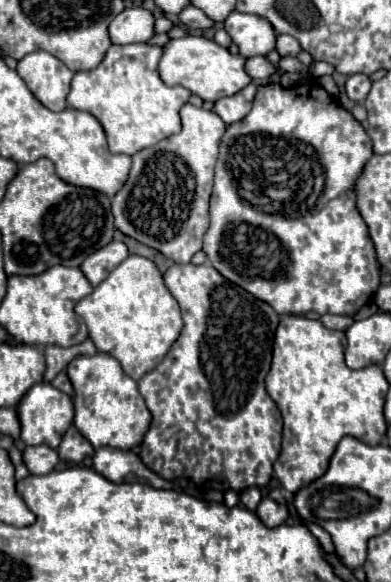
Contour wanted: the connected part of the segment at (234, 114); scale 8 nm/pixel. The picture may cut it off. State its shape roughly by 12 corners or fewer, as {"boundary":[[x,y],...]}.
{"boundary":[[260,84],[218,100],[214,110],[226,124],[250,112]]}

